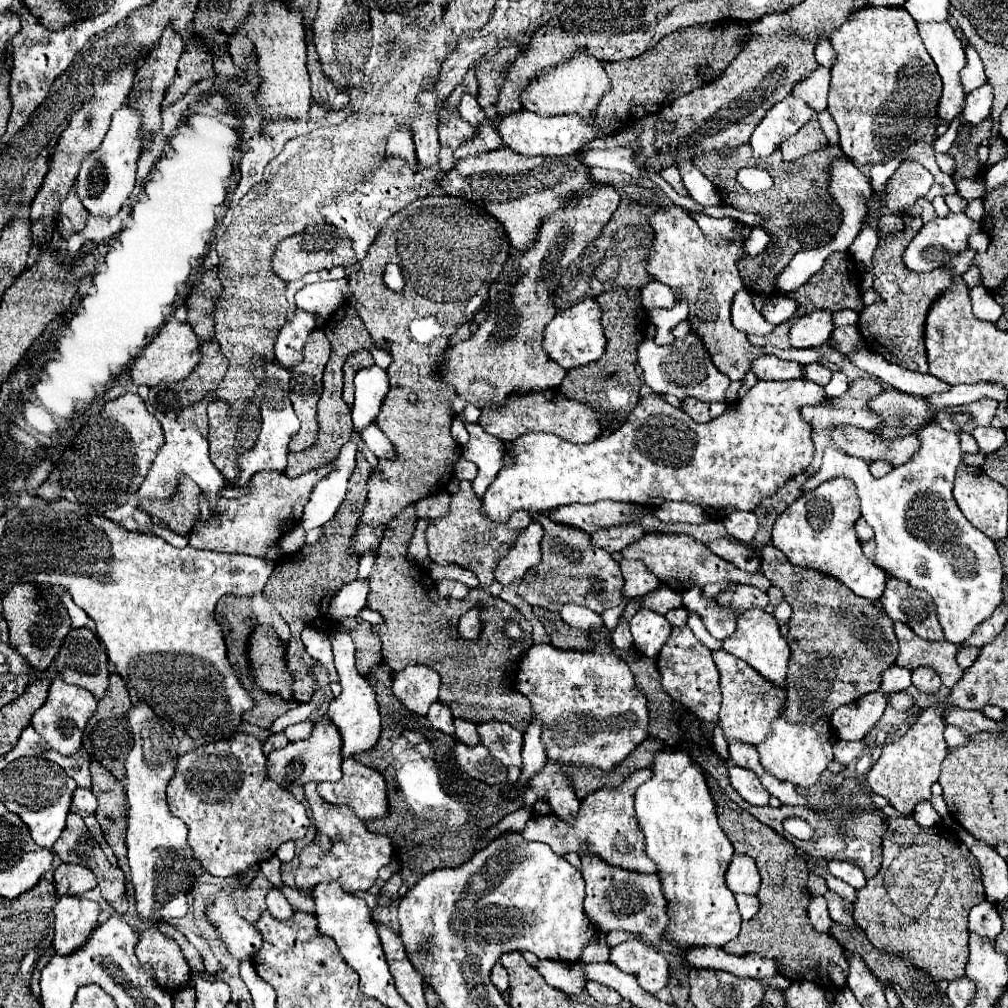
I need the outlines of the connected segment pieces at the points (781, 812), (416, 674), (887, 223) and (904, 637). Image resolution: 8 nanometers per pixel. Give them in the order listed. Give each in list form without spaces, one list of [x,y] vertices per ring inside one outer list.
[[[750,805],[750,809],[748,809],[758,821],[762,821],[764,825],[770,825],[774,831],[778,831],[778,833],[782,833],[784,829],[782,829],[782,821],[784,819],[788,819],[788,817],[804,817],[802,813],[804,813],[804,807],[788,807],[788,805],[782,805],[782,807],[778,807],[778,809],[774,809],[774,807],[770,807],[770,805],[766,805],[766,807],[754,807],[754,805]]]
[[[408,665],[394,677],[392,691],[400,703],[414,715],[426,715],[428,707],[438,701],[440,675],[430,667]]]
[[[902,161],[896,173],[888,181],[888,191],[884,201],[876,197],[868,203],[866,223],[872,221],[874,215],[880,215],[878,231],[896,233],[902,229],[902,215],[918,197],[924,197],[932,187],[934,177],[928,169],[924,169],[918,161]]]
[[[900,621],[894,623],[894,633],[900,643],[900,655],[896,659],[896,665],[906,669],[930,667],[940,675],[944,687],[948,689],[952,689],[954,683],[962,677],[964,671],[956,663],[958,647],[954,643],[922,639]]]

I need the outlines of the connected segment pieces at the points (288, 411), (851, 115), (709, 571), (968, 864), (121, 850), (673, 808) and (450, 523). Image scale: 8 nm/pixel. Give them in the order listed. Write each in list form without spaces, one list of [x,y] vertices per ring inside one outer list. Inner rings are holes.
[[[264,361],[262,363],[262,371],[264,371],[264,377],[258,379],[256,399],[258,399],[258,405],[260,405],[260,411],[262,411],[264,425],[262,425],[262,431],[258,435],[256,445],[250,451],[240,453],[238,459],[236,459],[236,463],[240,467],[240,477],[238,477],[238,481],[236,481],[234,487],[244,487],[248,483],[248,479],[254,473],[262,471],[262,469],[268,469],[268,471],[284,471],[286,469],[286,455],[288,455],[288,441],[300,429],[300,421],[294,415],[294,409],[290,407],[290,399],[288,399],[290,371],[284,369],[276,361]]]
[[[866,7],[860,11],[854,11],[850,15],[850,19],[846,19],[832,35],[830,35],[830,43],[832,49],[836,51],[836,59],[834,65],[830,69],[832,81],[830,81],[830,93],[828,93],[828,111],[834,117],[838,129],[840,129],[840,147],[846,153],[848,159],[858,161],[860,165],[868,165],[868,163],[882,163],[884,159],[888,159],[888,155],[892,155],[892,151],[900,153],[904,151],[908,145],[916,143],[922,135],[928,133],[928,129],[936,123],[936,105],[938,105],[938,97],[942,95],[942,81],[940,75],[936,71],[936,65],[930,57],[930,53],[926,51],[920,35],[918,35],[918,27],[916,21],[910,17],[910,13],[904,7]]]
[[[644,533],[642,539],[630,543],[628,547],[622,549],[622,555],[626,559],[640,559],[650,567],[650,571],[668,587],[674,591],[688,591],[690,587],[704,587],[708,583],[718,583],[718,581],[734,581],[742,585],[754,585],[764,591],[764,581],[768,581],[760,571],[756,573],[744,573],[736,569],[732,563],[724,561],[722,557],[710,553],[704,543],[696,541],[690,535],[682,533]]]
[[[886,817],[884,821],[888,825],[882,839],[884,861],[878,875],[856,891],[854,921],[876,947],[906,957],[934,979],[964,977],[966,919],[970,909],[986,899],[974,855],[946,825],[920,827],[912,817]]]
[[[90,763],[92,773],[92,793],[98,799],[98,811],[94,813],[108,845],[118,857],[118,865],[126,875],[126,891],[132,895],[130,867],[126,859],[126,793],[124,787],[114,779],[114,775],[100,763]]]
[[[688,749],[658,751],[652,763],[652,779],[636,789],[636,815],[640,829],[646,835],[646,853],[658,865],[658,877],[668,901],[670,925],[666,935],[678,947],[692,945],[716,945],[724,947],[728,941],[736,939],[740,933],[740,913],[732,891],[724,883],[726,867],[734,855],[728,837],[722,833],[716,821],[716,803],[708,789],[702,767],[690,757]]]
[[[460,481],[458,495],[450,495],[448,513],[444,517],[438,517],[426,529],[430,559],[438,565],[456,563],[462,569],[476,573],[480,585],[488,587],[494,583],[494,569],[498,561],[510,547],[514,547],[520,531],[528,527],[532,519],[534,515],[528,511],[514,511],[514,515],[510,515],[510,521],[506,523],[494,523],[492,519],[486,519],[486,515],[482,515],[482,497],[474,497],[470,481]]]

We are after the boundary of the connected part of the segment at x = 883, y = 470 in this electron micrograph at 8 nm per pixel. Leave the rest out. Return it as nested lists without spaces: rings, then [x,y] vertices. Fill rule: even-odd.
[[[875,461],[869,464],[869,470],[876,479],[884,477],[891,472],[894,467],[886,461]]]

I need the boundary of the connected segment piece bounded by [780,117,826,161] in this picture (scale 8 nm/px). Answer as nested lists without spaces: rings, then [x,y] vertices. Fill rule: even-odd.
[[[814,117],[814,119],[808,119],[794,135],[786,137],[780,143],[780,149],[788,161],[794,161],[802,155],[808,155],[812,151],[822,149],[824,143],[826,143],[826,135],[822,133],[818,119]]]

